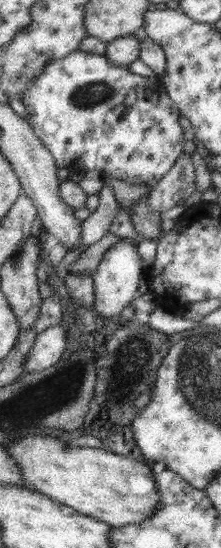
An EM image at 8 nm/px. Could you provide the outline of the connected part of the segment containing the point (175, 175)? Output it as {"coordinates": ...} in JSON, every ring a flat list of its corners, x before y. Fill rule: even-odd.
{"coordinates":[[188,154,178,156,174,166,164,174,162,180,150,184,148,203,156,211,166,211,184,201,196,192,196,174]]}

